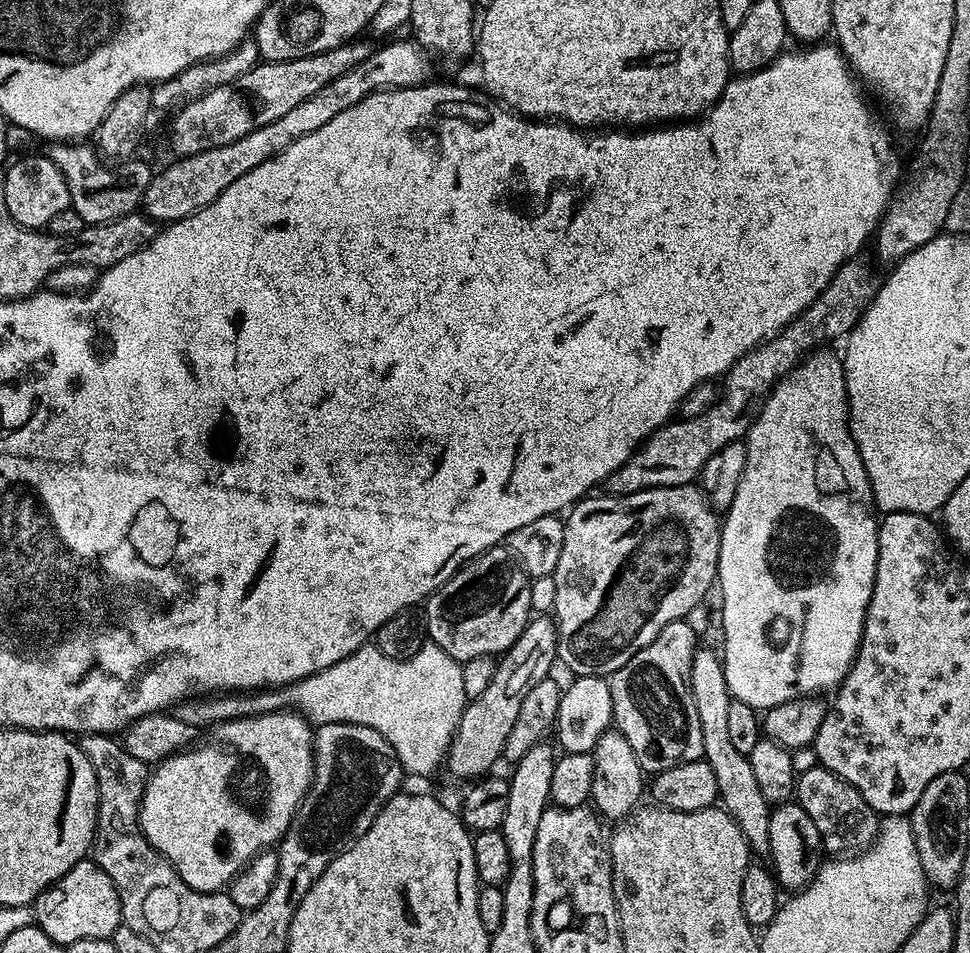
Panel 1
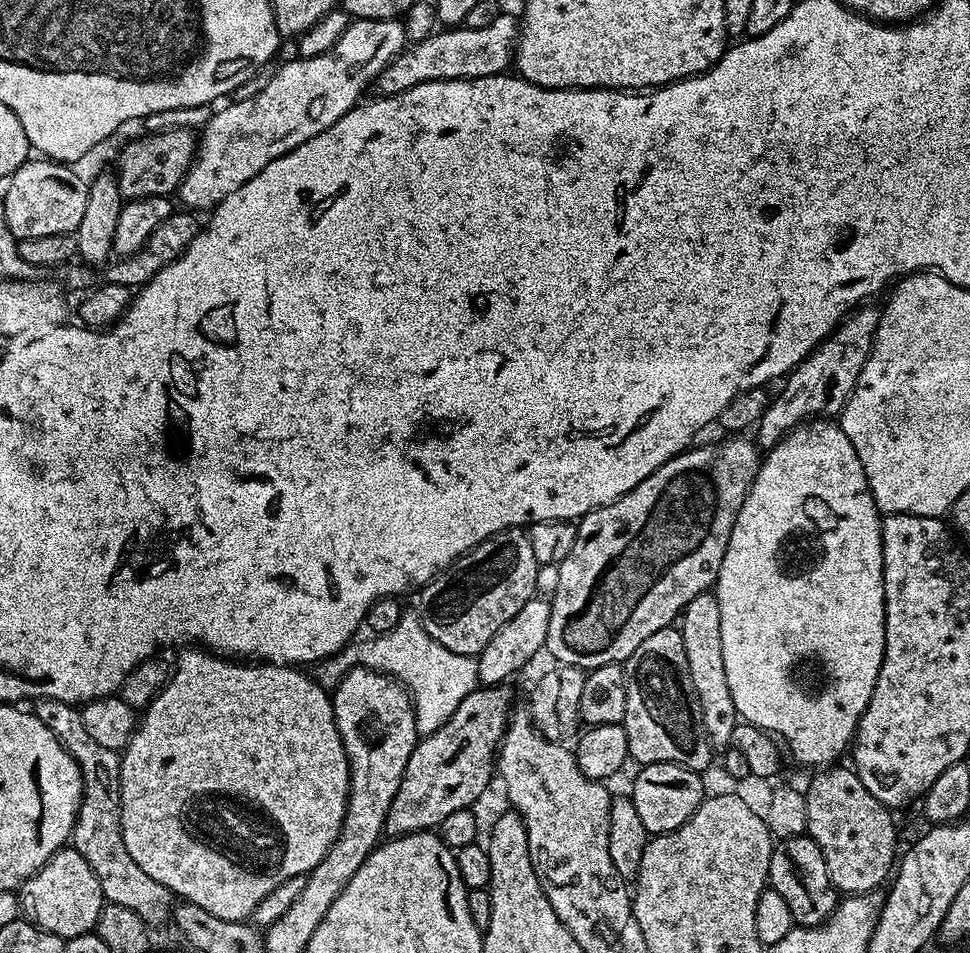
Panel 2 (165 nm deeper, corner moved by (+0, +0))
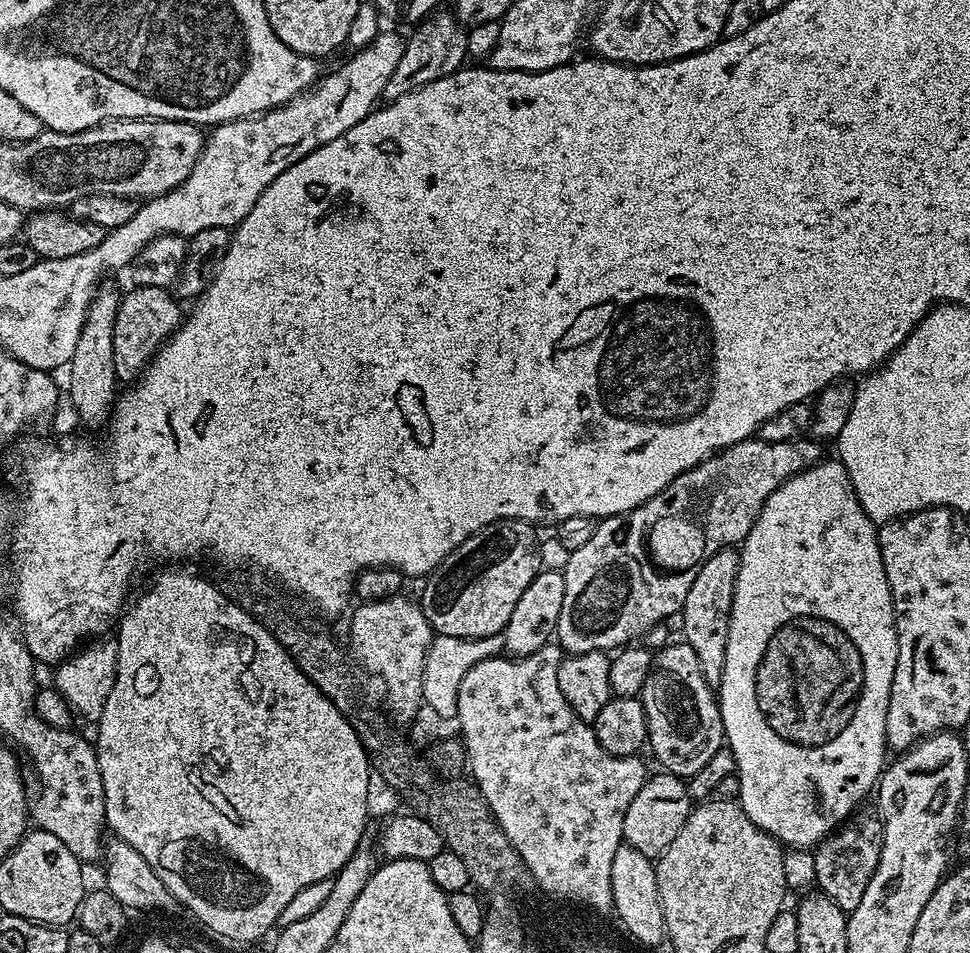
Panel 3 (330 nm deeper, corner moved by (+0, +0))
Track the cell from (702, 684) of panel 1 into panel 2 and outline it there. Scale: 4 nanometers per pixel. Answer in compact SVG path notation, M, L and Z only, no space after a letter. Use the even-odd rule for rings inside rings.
M711 591L698 594L694 602L684 607L678 627L682 634L682 646L686 646L690 682L694 682L694 694L698 694L698 706L702 710L702 726L706 726L708 741L713 749L723 750L732 743L734 726L740 715L734 706L730 686L726 683L726 662L722 662L722 614L718 610L716 595Z

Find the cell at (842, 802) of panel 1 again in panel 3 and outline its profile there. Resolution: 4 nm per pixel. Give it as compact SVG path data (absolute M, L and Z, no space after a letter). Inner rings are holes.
M857 810L814 849L815 887L837 904L845 914L851 914L854 906L862 902L866 885L878 870L878 858L882 858L884 821L875 811Z

